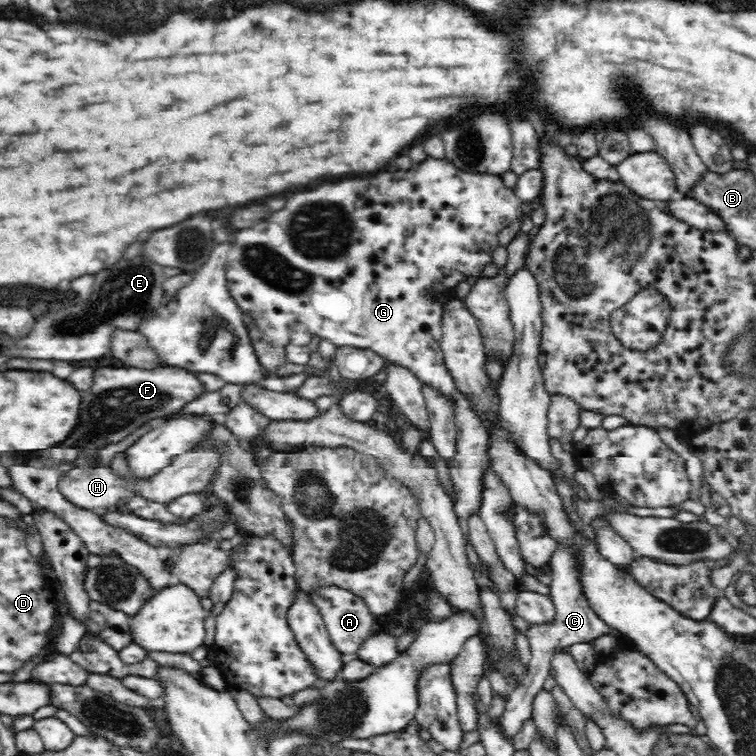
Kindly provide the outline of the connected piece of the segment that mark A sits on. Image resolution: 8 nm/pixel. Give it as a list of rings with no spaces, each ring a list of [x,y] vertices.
[[[318,587],[309,593],[314,605],[320,609],[332,645],[343,655],[354,654],[366,638],[376,632],[377,622],[374,615],[360,596],[340,587]]]

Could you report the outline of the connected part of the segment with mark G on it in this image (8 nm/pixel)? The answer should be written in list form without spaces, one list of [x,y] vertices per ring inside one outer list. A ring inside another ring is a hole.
[[[446,156],[444,158],[426,158],[423,162],[414,163],[410,170],[396,172],[378,172],[366,178],[350,178],[350,180],[338,180],[320,184],[306,192],[296,192],[286,200],[284,210],[274,212],[268,220],[262,220],[262,224],[254,224],[254,228],[246,228],[232,234],[232,250],[230,260],[225,266],[226,282],[230,288],[230,294],[239,308],[250,313],[258,325],[258,329],[264,333],[264,339],[274,343],[279,349],[285,349],[289,345],[314,346],[315,341],[326,339],[337,348],[352,346],[353,348],[370,349],[380,355],[388,363],[404,366],[410,369],[420,380],[420,383],[434,392],[440,394],[450,405],[454,406],[457,389],[454,380],[445,366],[441,348],[442,316],[445,304],[454,297],[455,287],[468,277],[480,277],[483,267],[499,259],[498,232],[520,218],[523,210],[523,202],[516,196],[514,189],[508,188],[500,174],[488,172],[468,172],[460,170]],[[404,254],[406,264],[410,260],[418,262],[418,268],[404,268]]]

